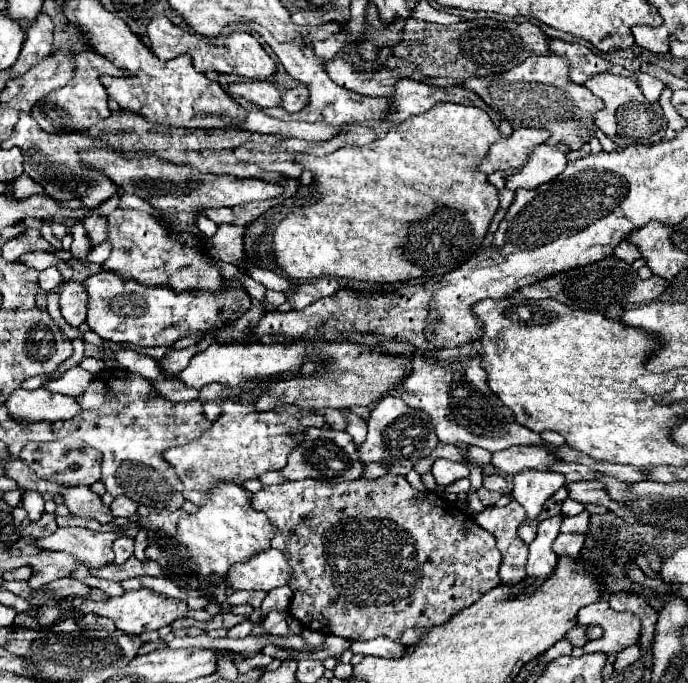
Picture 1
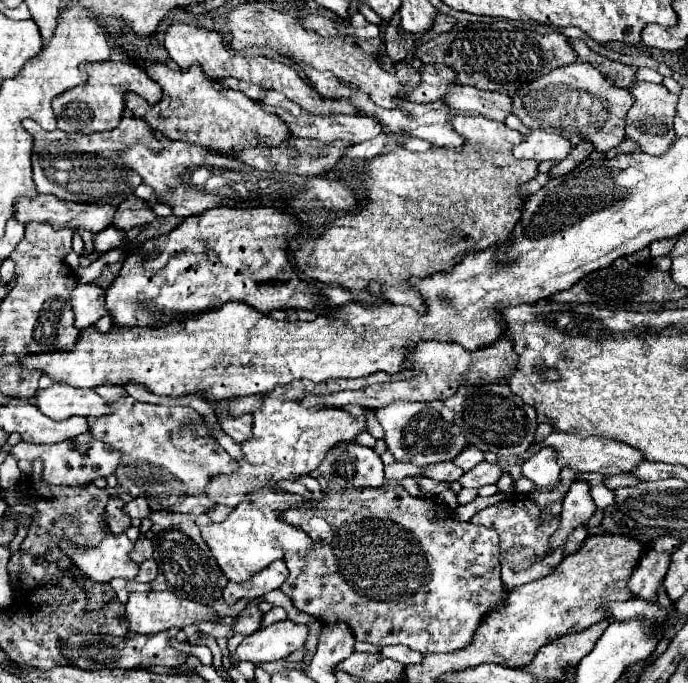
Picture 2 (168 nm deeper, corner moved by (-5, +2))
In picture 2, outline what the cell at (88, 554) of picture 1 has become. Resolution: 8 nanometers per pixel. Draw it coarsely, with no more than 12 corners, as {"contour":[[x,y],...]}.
{"contour":[[108,534],[100,546],[60,548],[92,582],[136,578],[126,534]]}

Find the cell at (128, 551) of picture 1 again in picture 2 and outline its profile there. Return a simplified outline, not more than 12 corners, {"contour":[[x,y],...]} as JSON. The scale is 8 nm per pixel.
{"contour":[[138,538],[130,556],[136,564],[152,558],[152,542]]}

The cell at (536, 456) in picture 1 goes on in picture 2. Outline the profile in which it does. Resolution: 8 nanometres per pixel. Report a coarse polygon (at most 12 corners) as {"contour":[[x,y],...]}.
{"contour":[[564,432],[532,444],[558,452],[558,466],[604,476],[632,472],[640,450],[606,438]]}

